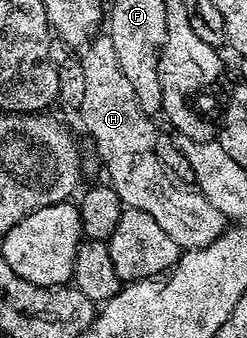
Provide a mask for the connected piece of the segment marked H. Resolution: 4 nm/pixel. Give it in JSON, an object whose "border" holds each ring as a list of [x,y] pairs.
{"border":[[[107,34],[97,35],[83,45],[80,53],[80,72],[84,75],[84,89],[80,92],[80,120],[85,130],[96,139],[96,148],[108,171],[107,183],[118,194],[125,208],[137,208],[150,214],[150,218],[154,218],[154,222],[158,222],[158,226],[162,226],[162,230],[166,230],[166,234],[178,242],[180,249],[204,248],[214,242],[226,231],[226,217],[199,190],[192,190],[188,200],[184,200],[183,194],[172,185],[173,177],[160,161],[158,140],[152,137],[153,117],[138,106],[130,82],[126,82],[126,74],[122,74],[122,66],[118,66],[118,54],[114,54],[112,37]]]}

